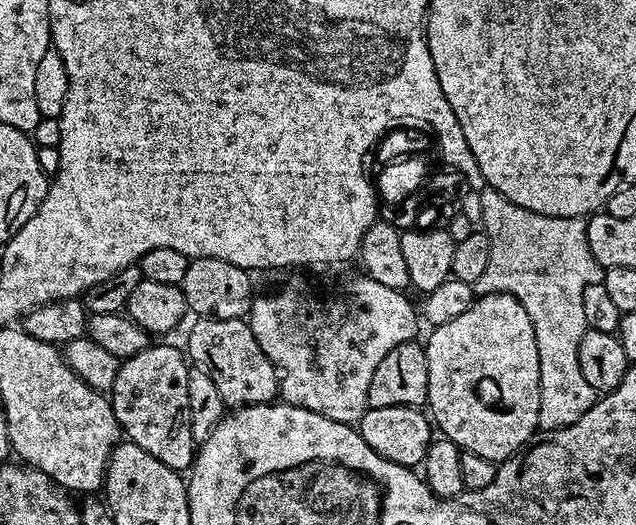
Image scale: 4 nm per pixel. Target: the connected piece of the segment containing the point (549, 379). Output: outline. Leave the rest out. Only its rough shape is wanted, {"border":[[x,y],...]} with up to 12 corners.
{"border":[[481,189],[492,242],[475,297],[524,306],[540,354],[539,429],[580,422],[586,220]]}

